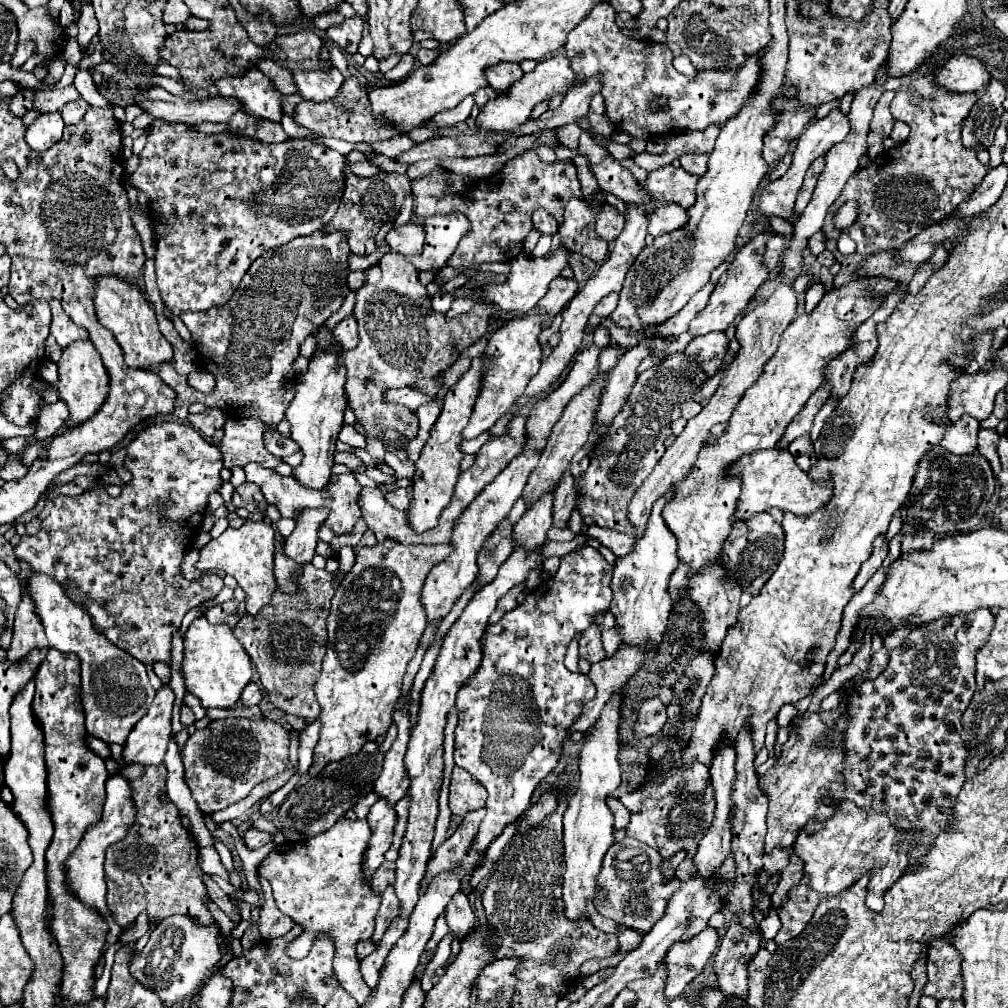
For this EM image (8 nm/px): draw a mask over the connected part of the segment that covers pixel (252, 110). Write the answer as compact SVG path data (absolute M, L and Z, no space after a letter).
M247 68L247 72L241 76L225 74L215 82L215 86L219 90L219 96L237 96L241 104L245 104L245 112L281 122L281 92L277 92L271 80L257 68Z

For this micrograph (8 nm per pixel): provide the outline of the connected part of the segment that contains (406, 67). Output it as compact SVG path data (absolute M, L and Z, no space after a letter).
M404 54L401 56L399 63L391 70L391 72L387 72L385 76L389 78L389 80L401 80L401 78L405 78L409 72L412 71L415 64L414 57L410 54Z

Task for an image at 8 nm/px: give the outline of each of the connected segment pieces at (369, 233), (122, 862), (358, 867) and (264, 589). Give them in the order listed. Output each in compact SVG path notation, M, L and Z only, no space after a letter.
M349 172L345 174L345 192L341 198L341 206L335 218L323 228L323 232L345 232L351 252L369 256L377 250L373 238L377 230L383 226L379 216L397 216L409 194L411 194L411 180L405 174L379 172L369 178L361 178Z
M159 764L157 768L145 768L145 776L131 782L137 792L137 820L125 840L107 850L107 906L121 928L127 928L145 910L149 922L161 922L177 914L193 918L197 926L209 926L215 922L207 908L211 898L203 882L205 872L197 862L199 846L193 834L181 826L181 814L175 804L163 804L159 798L161 790L165 790L165 776L167 770Z
M341 816L327 832L313 836L313 840L275 846L259 866L259 876L271 882L279 910L303 926L301 936L307 936L309 944L319 936L331 938L335 946L333 978L357 1000L357 1004L365 1004L373 990L363 982L355 946L373 936L375 916L381 906L381 894L373 892L371 880L363 870L371 834L367 820L351 821L347 816Z
M245 520L245 524L241 528L237 528L237 530L227 528L219 538L213 538L209 544L205 544L201 548L197 568L201 572L221 568L223 572L231 574L247 594L247 600L245 600L247 612L257 614L261 608L269 606L271 596L277 592L273 558L275 558L275 532L273 532L273 526L267 524L267 522Z

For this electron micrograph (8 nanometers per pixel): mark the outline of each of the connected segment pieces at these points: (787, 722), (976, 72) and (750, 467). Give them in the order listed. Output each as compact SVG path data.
M785 704L783 708L781 708L781 712L779 712L779 716L777 716L777 724L779 724L779 728L787 728L787 726L791 726L791 722L793 722L793 718L797 716L797 708L793 706L793 704Z
M955 54L933 72L933 82L949 92L975 92L989 82L989 74L981 58Z
M761 450L753 456L745 456L737 460L731 468L731 476L741 476L743 488L737 504L737 518L751 518L753 514L765 512L771 506L781 508L783 512L793 514L813 514L817 508L827 504L833 496L833 480L811 480L807 472L803 472L789 450Z

